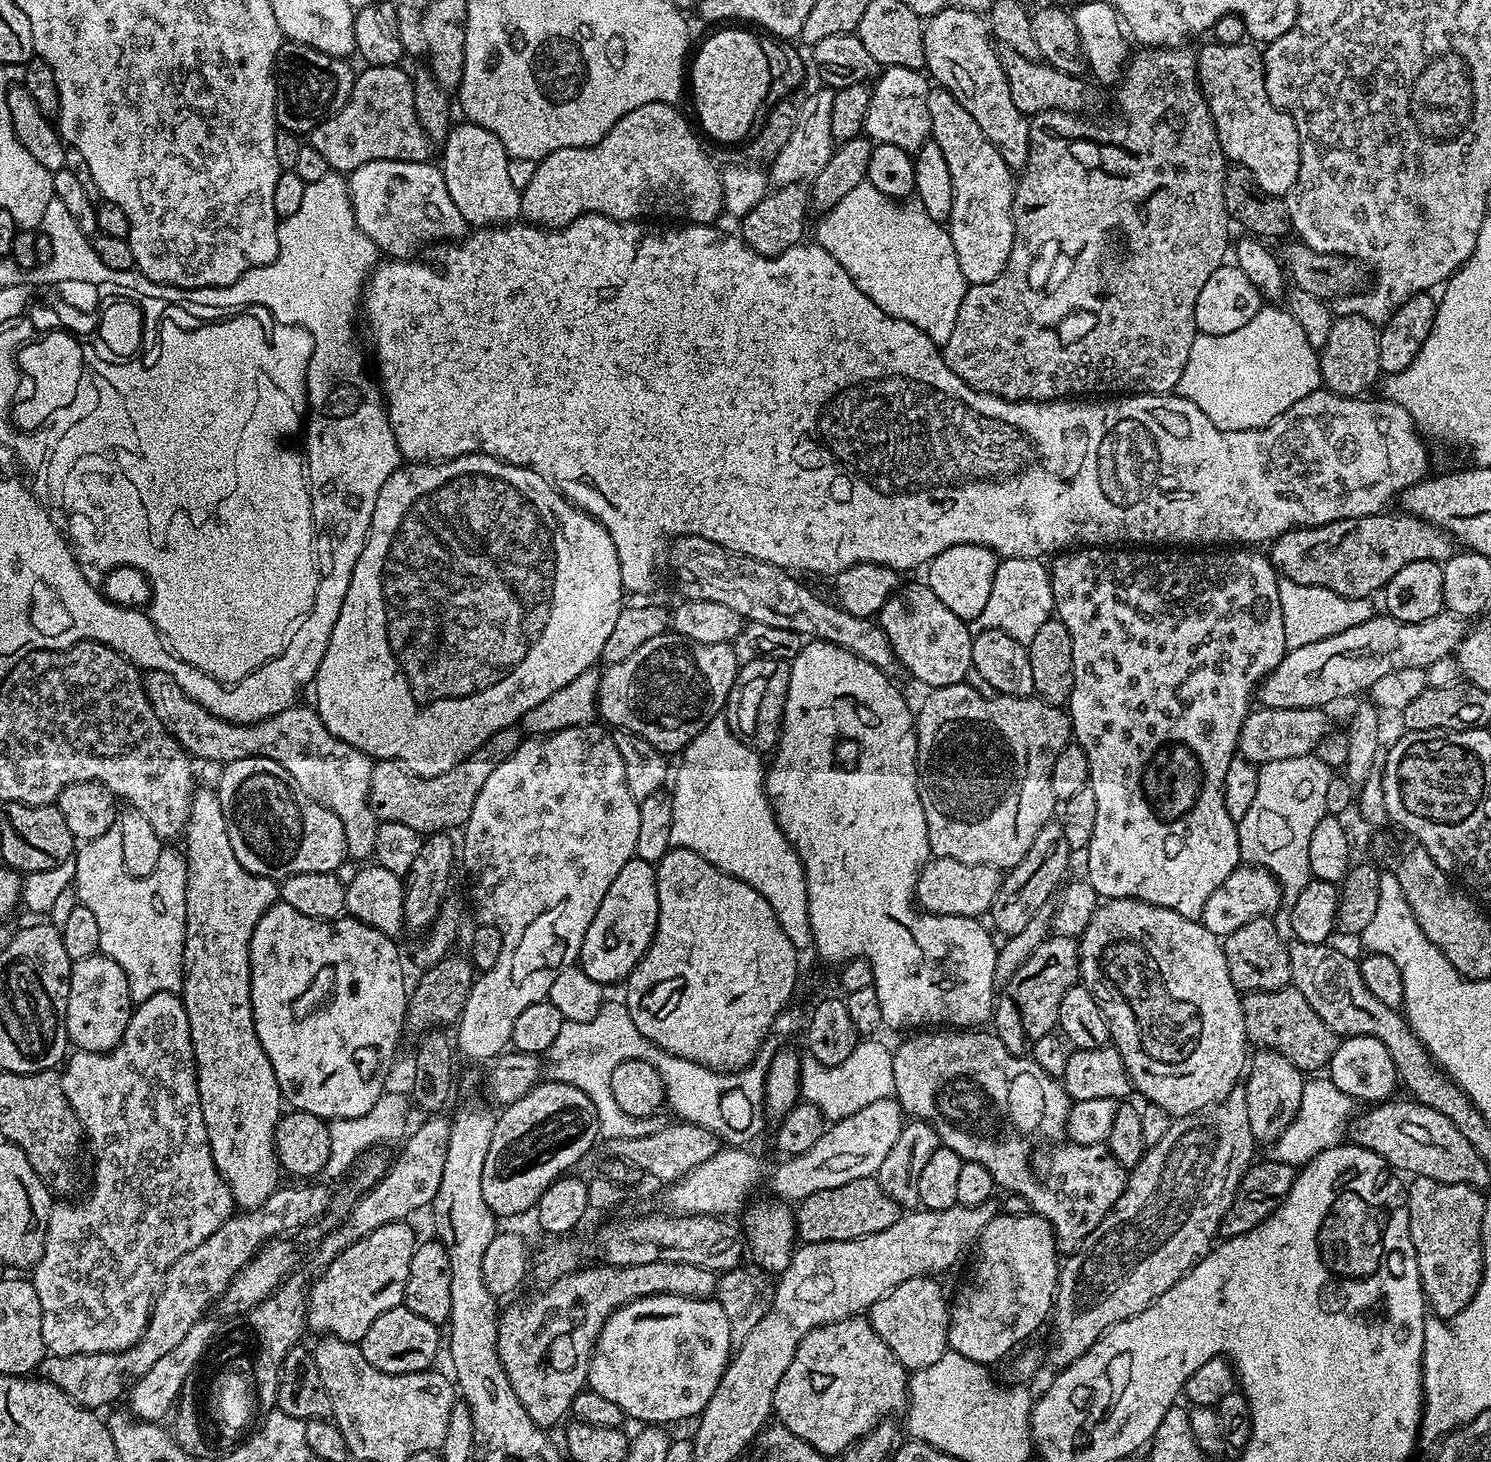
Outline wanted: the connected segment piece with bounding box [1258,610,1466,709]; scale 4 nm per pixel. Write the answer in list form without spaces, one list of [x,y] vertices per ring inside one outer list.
[[[1447,610],[1437,614],[1434,618],[1426,618],[1426,622],[1398,622],[1393,616],[1387,614],[1373,615],[1372,619],[1362,622],[1358,626],[1350,626],[1350,630],[1346,630],[1342,634],[1334,634],[1330,638],[1322,638],[1322,642],[1310,642],[1310,646],[1298,646],[1285,652],[1282,662],[1278,662],[1275,670],[1268,675],[1265,680],[1260,681],[1258,689],[1258,700],[1265,708],[1318,708],[1323,709],[1324,704],[1332,704],[1335,700],[1344,700],[1347,696],[1356,696],[1359,692],[1367,693],[1374,686],[1374,682],[1378,682],[1378,678],[1383,678],[1385,674],[1390,674],[1390,670],[1406,670],[1407,668],[1423,668],[1428,669],[1432,663],[1438,662],[1447,656],[1452,656],[1456,649],[1459,648],[1464,640],[1466,624],[1461,617]]]

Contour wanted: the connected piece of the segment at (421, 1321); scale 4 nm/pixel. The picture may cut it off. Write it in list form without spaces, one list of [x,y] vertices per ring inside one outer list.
[[[406,1307],[386,1310],[386,1314],[378,1314],[370,1325],[370,1330],[358,1341],[362,1350],[362,1358],[370,1362],[378,1370],[391,1376],[407,1372],[426,1372],[433,1367],[436,1355],[442,1352],[442,1332],[426,1318],[414,1314],[414,1310]]]

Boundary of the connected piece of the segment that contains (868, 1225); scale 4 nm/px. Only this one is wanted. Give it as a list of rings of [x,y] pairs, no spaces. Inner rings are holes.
[[[869,1178],[846,1182],[846,1186],[818,1190],[818,1194],[810,1194],[805,1200],[799,1201],[794,1215],[797,1237],[803,1243],[813,1244],[823,1240],[853,1240],[886,1230],[888,1224],[895,1224],[898,1219],[898,1205],[885,1194],[879,1180]]]

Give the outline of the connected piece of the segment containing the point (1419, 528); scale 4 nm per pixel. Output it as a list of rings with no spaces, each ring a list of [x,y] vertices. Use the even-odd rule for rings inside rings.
[[[1388,515],[1346,518],[1313,528],[1296,528],[1293,532],[1282,534],[1277,540],[1271,541],[1270,559],[1283,579],[1293,580],[1302,586],[1318,586],[1334,590],[1334,594],[1345,596],[1347,600],[1362,600],[1371,597],[1373,595],[1371,592],[1379,593],[1383,590],[1390,582],[1390,578],[1394,578],[1394,574],[1402,570],[1402,566],[1410,566],[1410,562],[1423,560],[1443,562],[1454,555],[1454,541],[1447,532],[1420,519],[1419,516]]]

